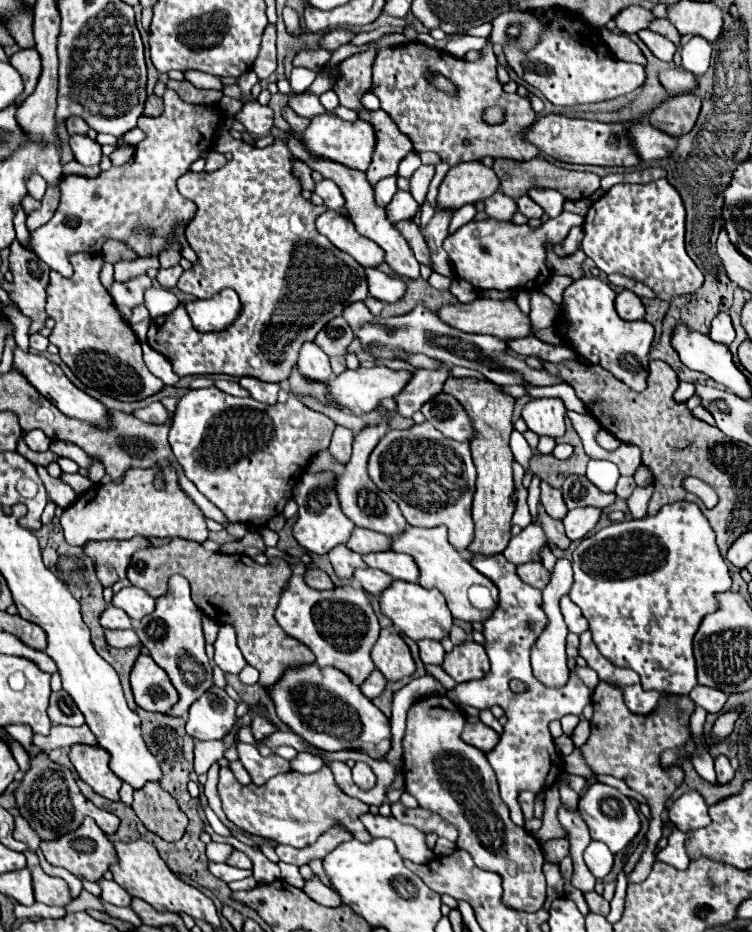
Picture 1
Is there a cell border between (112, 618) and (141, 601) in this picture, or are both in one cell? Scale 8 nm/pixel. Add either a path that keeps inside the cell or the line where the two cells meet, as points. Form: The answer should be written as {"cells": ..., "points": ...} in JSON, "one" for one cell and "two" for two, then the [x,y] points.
{"cells":"two","points":[[111,603],[113,606],[116,606],[117,608],[124,610],[133,620]]}

